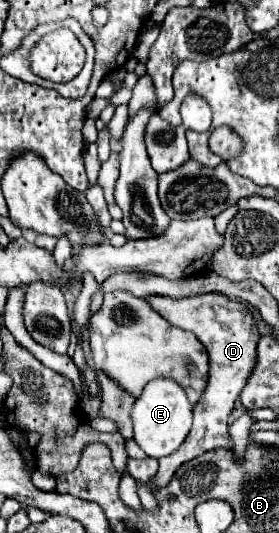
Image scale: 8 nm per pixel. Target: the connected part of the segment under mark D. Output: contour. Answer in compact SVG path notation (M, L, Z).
M205 293L205 295L195 295L195 297L183 297L183 299L171 299L171 297L151 297L151 307L163 315L171 325L191 331L209 351L211 359L211 373L209 373L209 383L205 393L201 395L201 401L193 409L193 427L191 433L187 435L183 445L171 455L159 459L159 469L151 479L151 489L161 489L165 487L179 465L185 461L191 461L199 457L201 453L209 449L233 449L231 437L229 437L229 413L233 411L235 399L245 387L249 375L253 373L257 365L257 343L259 343L259 329L257 323L253 321L251 311L239 303L231 301L229 297L221 293Z

